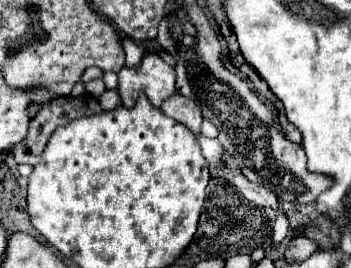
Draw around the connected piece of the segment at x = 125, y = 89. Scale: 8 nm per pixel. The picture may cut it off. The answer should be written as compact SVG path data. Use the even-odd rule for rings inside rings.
M145 52L137 66L125 66L117 76L117 92L125 108L131 108L141 92L155 108L159 108L163 100L175 94L175 70L155 52Z

